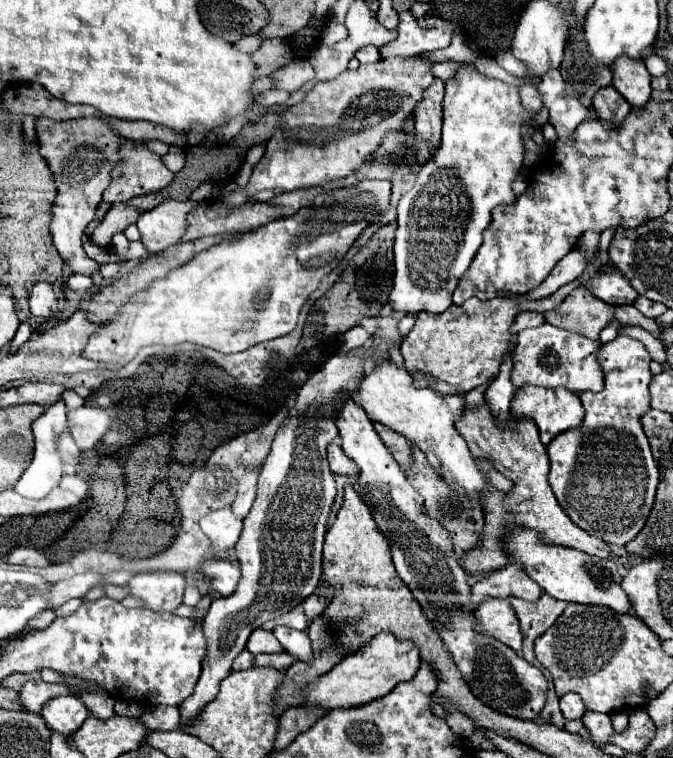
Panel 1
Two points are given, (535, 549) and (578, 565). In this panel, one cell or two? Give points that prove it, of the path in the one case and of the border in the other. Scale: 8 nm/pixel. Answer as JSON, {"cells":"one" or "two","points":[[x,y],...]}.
{"cells":"one","points":[[557,567]]}

